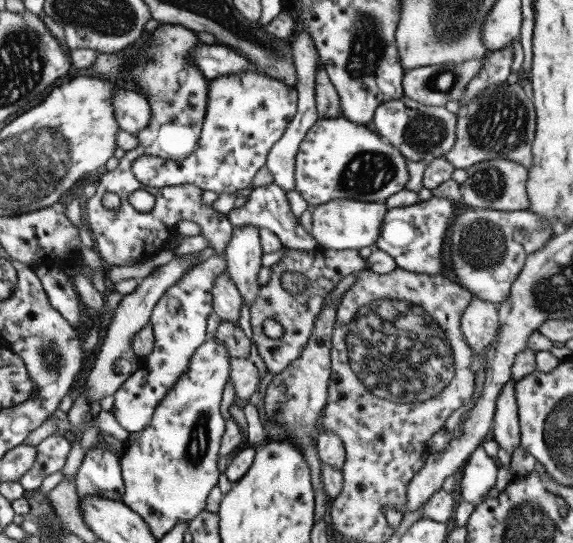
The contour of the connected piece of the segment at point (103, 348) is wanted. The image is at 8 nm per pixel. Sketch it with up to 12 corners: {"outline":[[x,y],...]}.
{"outline":[[196,263],[151,267],[122,295],[91,356],[85,399],[113,395],[140,367],[131,341],[159,297]]}

